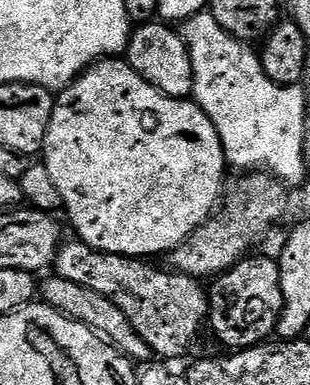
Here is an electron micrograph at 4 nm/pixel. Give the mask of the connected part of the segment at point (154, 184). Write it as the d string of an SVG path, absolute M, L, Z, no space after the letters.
M106 57L93 64L84 75L69 84L60 92L56 100L53 116L49 122L49 132L45 138L43 148L43 162L55 180L59 193L63 200L64 210L69 210L69 219L77 230L76 238L97 251L106 251L112 255L127 255L130 257L153 257L149 255L161 255L173 251L176 247L187 242L193 236L193 232L201 227L209 219L214 211L218 210L223 199L225 187L225 167L227 160L225 150L221 144L219 133L213 122L207 117L207 113L196 102L189 99L176 99L167 97L159 89L155 89L131 65L121 57Z

